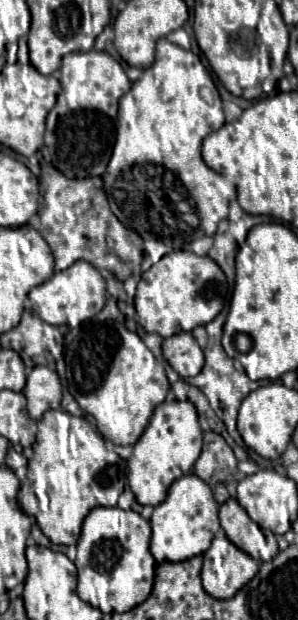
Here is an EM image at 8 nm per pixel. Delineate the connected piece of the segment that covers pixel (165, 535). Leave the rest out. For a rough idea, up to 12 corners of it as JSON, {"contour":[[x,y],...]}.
{"contour":[[176,479],[154,507],[158,563],[202,555],[220,529],[212,489]]}

